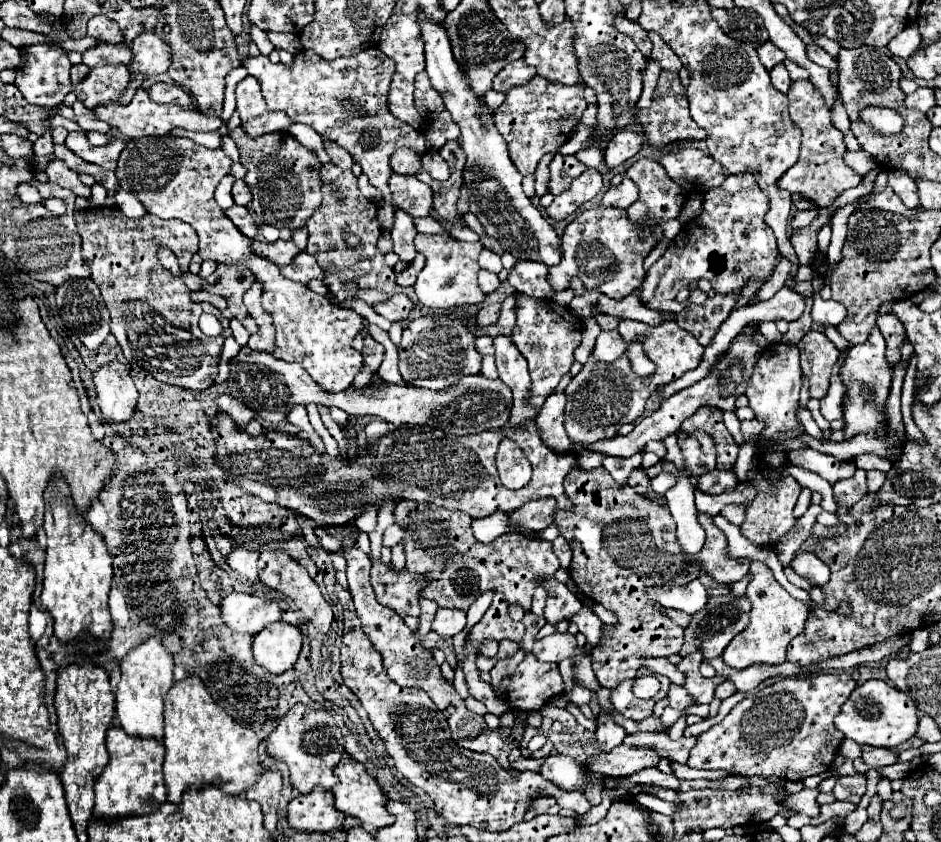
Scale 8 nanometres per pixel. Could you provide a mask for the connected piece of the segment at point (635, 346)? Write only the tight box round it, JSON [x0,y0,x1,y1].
[624,342,656,378]

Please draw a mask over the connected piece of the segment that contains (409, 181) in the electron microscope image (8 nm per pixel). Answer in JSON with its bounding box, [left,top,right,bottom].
[390,174,434,218]

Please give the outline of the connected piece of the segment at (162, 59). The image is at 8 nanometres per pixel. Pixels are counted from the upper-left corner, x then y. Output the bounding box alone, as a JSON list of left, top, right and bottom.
[130,32,170,82]

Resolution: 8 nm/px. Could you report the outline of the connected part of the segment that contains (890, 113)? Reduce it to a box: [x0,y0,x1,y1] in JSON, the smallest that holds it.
[860,106,904,136]

